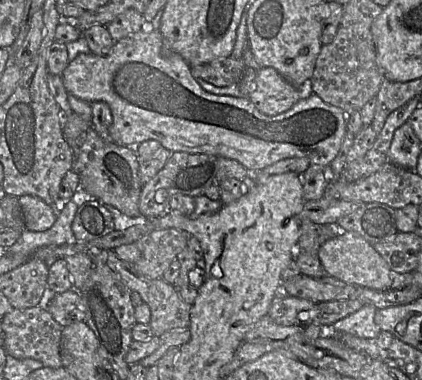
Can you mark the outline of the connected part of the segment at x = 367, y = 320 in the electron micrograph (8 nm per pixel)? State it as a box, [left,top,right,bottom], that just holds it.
[320,305,382,339]

